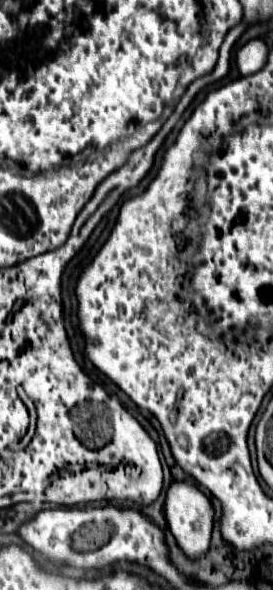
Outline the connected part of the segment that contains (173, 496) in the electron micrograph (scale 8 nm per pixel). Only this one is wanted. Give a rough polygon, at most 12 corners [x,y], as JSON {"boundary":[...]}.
{"boundary":[[173,480],[165,518],[189,558],[209,550],[213,504]]}

